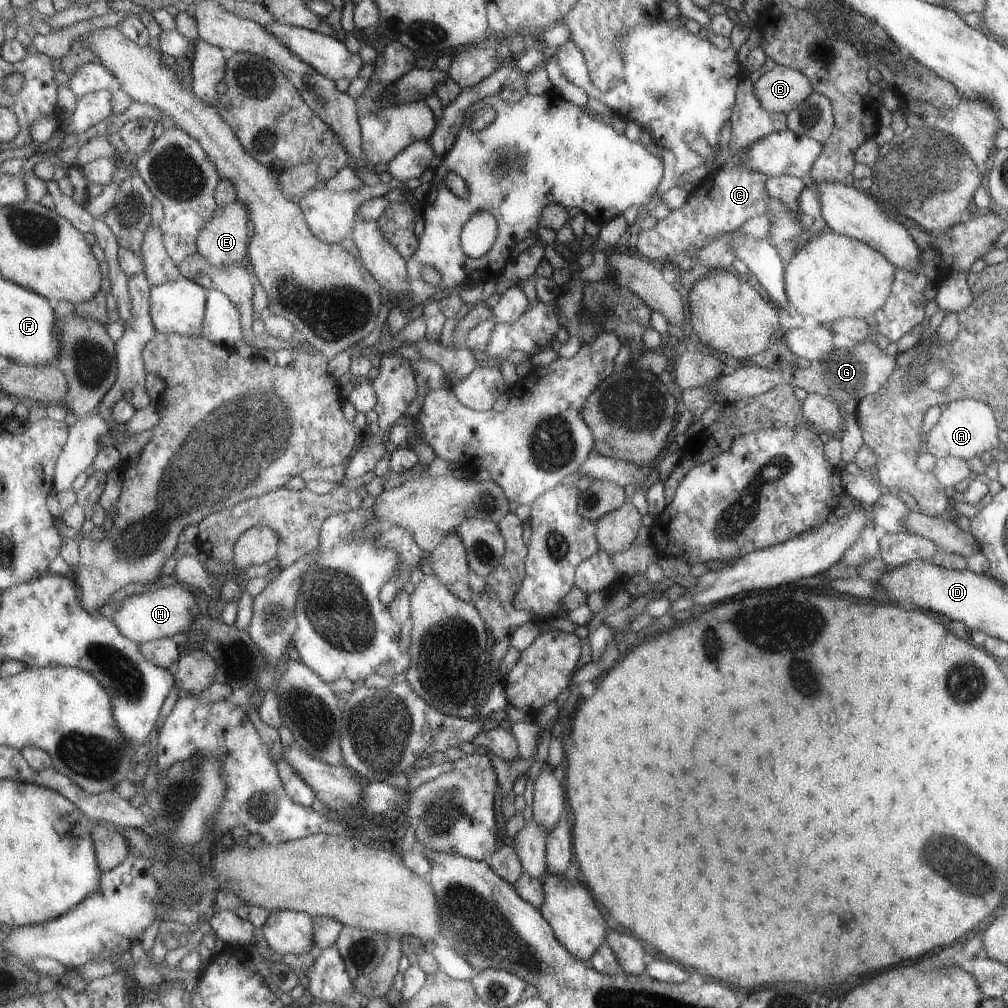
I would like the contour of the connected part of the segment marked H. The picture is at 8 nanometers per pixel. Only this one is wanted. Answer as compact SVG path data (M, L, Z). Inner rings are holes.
M174 584L173 586L161 586L151 592L135 594L121 602L120 608L113 614L115 626L121 630L123 636L127 636L135 643L143 645L149 641L175 637L181 632L191 630L195 616L199 614L197 604L195 604L196 593L187 586Z

